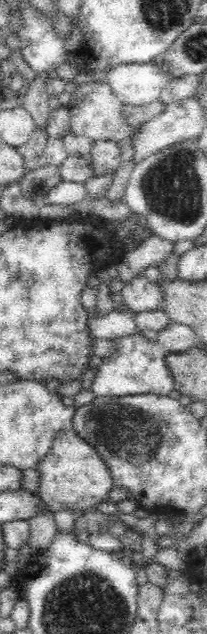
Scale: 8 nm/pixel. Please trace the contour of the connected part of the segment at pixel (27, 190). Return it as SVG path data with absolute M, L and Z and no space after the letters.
M46 164L44 166L33 168L23 176L19 181L21 193L26 200L31 200L38 204L39 198L42 200L48 196L48 192L57 184L60 184L62 177L59 173L59 167Z

